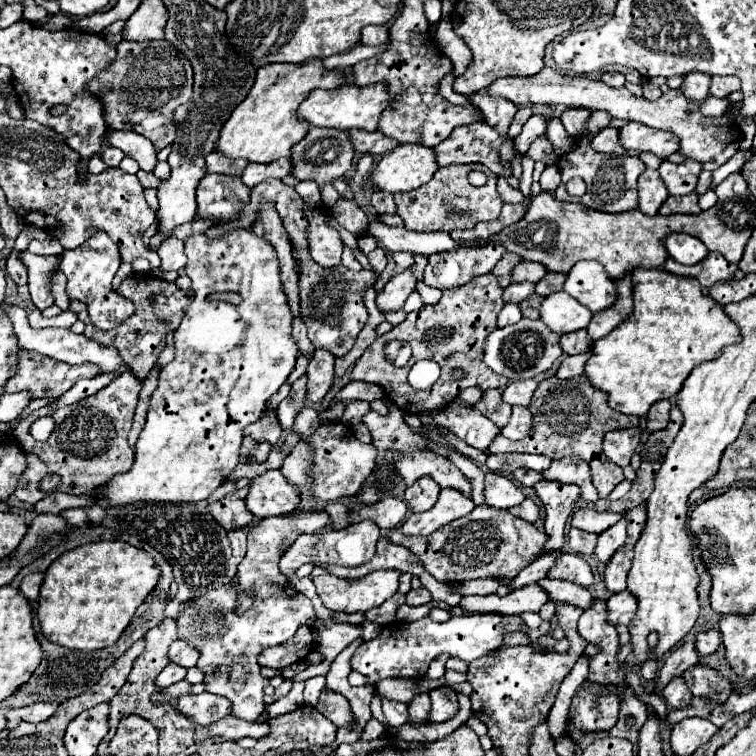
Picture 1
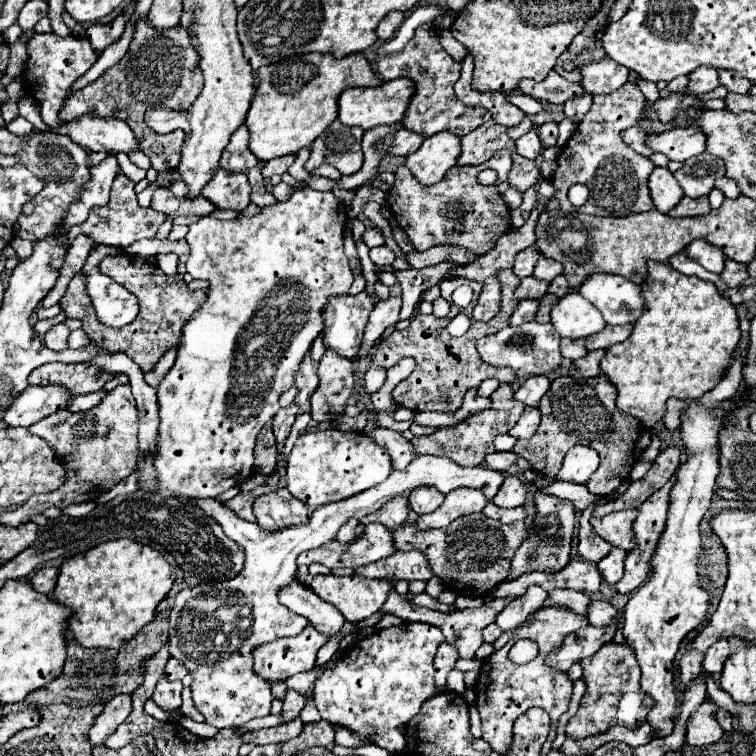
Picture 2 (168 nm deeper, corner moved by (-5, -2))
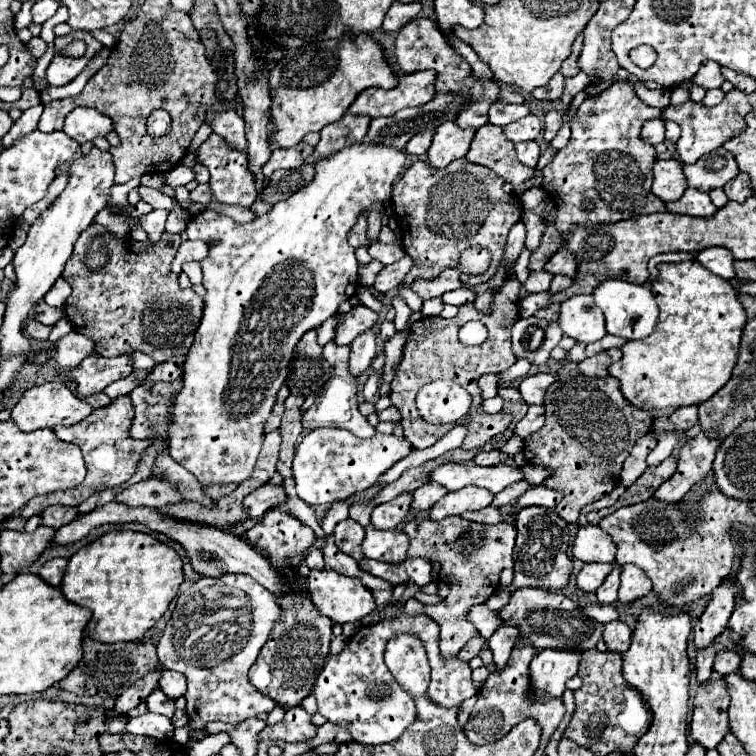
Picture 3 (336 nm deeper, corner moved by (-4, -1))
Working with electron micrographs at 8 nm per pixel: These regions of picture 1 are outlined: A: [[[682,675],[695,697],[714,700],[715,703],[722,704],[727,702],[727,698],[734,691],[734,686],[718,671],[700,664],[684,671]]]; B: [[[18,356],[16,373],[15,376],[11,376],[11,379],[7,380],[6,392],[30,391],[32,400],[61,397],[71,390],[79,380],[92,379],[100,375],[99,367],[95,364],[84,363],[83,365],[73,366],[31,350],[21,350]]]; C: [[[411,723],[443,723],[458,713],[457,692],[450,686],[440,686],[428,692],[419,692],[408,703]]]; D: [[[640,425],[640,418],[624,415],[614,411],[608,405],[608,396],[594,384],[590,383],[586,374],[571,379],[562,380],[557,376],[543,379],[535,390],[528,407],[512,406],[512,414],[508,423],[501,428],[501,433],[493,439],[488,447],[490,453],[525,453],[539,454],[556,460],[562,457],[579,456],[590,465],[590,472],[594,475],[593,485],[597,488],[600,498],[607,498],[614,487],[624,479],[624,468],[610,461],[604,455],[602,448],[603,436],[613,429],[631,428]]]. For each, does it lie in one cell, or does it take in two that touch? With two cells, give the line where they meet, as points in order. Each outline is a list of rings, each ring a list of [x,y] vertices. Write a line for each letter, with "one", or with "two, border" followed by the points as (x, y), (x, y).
A: one
B: one
C: two, border (428, 692), (429, 707), (428, 721)
D: two, border (528, 407), (531, 413), (532, 424), (524, 438), (513, 440), (503, 434), (499, 434)

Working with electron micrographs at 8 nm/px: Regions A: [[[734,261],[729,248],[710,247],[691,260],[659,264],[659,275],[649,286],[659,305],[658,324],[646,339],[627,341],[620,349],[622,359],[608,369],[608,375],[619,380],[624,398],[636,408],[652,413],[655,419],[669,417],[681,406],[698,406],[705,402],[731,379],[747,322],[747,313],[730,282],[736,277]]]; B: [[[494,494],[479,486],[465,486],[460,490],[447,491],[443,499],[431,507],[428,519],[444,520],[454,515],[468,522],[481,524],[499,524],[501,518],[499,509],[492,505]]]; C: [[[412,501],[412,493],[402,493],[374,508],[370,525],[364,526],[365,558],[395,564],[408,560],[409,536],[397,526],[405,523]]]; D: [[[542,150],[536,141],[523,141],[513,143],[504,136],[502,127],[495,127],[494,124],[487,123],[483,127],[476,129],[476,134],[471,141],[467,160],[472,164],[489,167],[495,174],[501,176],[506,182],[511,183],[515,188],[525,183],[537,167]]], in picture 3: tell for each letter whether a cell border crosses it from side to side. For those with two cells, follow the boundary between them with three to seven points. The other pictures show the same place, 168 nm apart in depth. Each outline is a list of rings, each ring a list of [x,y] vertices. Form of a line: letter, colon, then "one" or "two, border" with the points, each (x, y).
A: two, border (695, 255), (710, 271), (729, 281)
B: two, border (491, 505), (489, 504), (481, 509), (464, 511), (460, 515)
C: two, border (370, 525), (374, 525), (379, 529), (396, 528)
D: two, border (515, 143), (516, 157), (533, 169)

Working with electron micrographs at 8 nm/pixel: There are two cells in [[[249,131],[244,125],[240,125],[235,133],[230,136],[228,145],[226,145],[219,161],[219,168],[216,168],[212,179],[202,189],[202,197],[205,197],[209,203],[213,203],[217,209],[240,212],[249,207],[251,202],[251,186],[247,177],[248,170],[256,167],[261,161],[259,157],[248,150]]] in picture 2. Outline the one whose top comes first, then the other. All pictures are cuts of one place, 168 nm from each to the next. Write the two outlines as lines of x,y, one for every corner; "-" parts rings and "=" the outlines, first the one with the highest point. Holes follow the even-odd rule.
240,125
235,133
230,136
219,161
219,168
232,173
247,174
248,170
256,167
261,161
259,157
248,150
249,131
244,125
=
216,168
201,194
220,210
233,209
240,212
248,208
251,202
251,186
247,174
232,173
222,168

